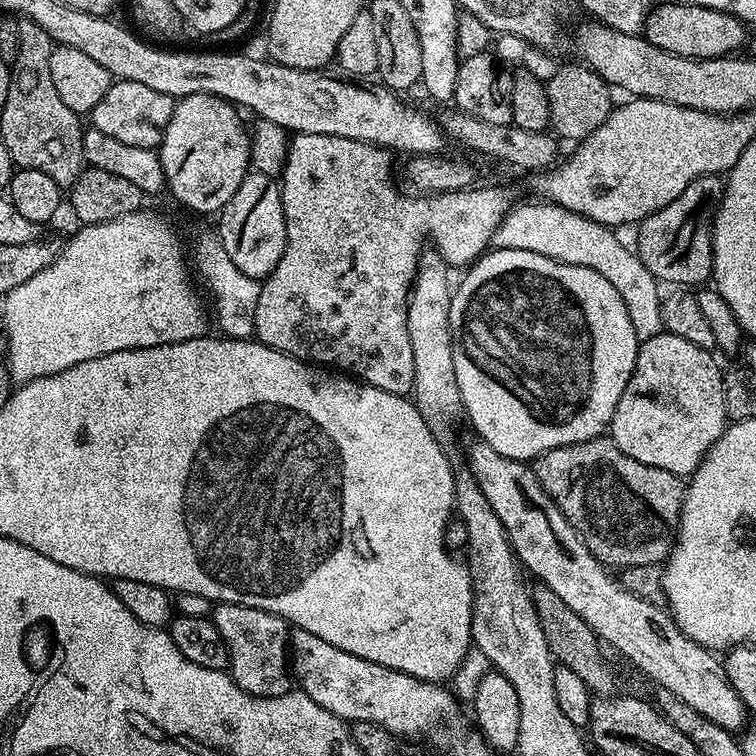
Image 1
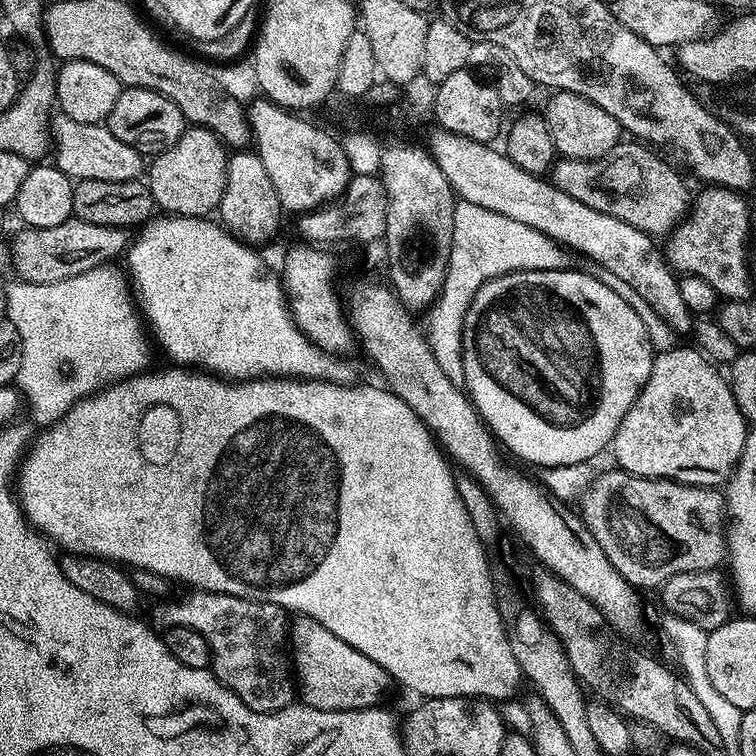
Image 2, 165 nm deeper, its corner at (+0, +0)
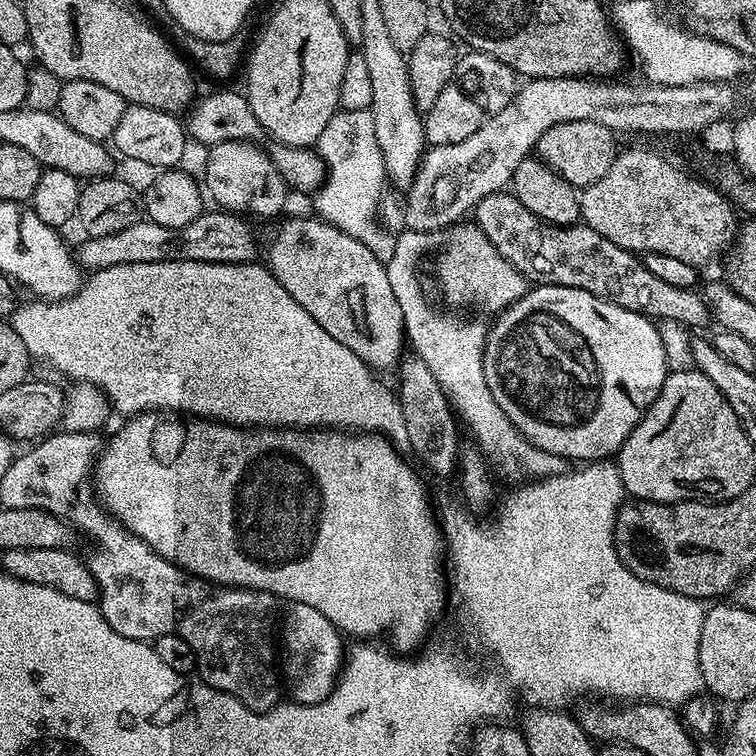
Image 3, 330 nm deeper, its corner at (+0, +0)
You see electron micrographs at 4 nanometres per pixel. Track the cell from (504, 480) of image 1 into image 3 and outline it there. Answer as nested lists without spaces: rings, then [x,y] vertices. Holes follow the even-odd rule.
[[[309,216],[279,221],[280,229],[268,244],[268,271],[330,338],[354,350],[373,370],[395,369],[406,352],[406,333],[385,261],[351,231]]]

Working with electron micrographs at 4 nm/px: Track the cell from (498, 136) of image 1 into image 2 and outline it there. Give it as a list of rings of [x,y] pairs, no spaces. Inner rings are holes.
[[[621,142],[597,160],[557,159],[552,176],[556,187],[578,198],[590,210],[602,210],[622,222],[630,222],[647,236],[664,238],[684,223],[694,204],[688,184],[663,160],[659,151],[644,142]]]

